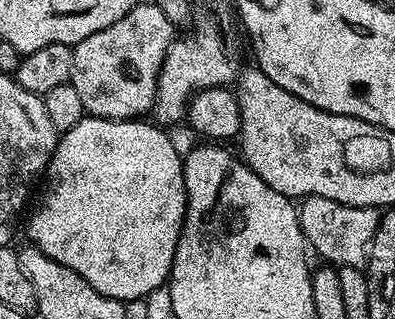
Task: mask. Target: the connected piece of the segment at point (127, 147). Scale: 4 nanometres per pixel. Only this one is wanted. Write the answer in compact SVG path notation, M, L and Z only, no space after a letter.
M84 115L73 130L62 133L55 145L53 158L47 164L45 180L47 189L27 224L27 236L34 247L41 249L46 256L61 262L61 266L69 266L73 274L81 274L93 290L105 294L114 300L130 302L130 300L142 301L151 291L164 287L168 283L171 267L173 266L173 254L177 254L177 242L183 233L183 219L187 209L187 195L185 194L185 174L183 173L183 156L175 149L175 144L166 136L162 127L154 123L146 124L148 121L143 118L133 120L102 120L96 116Z

